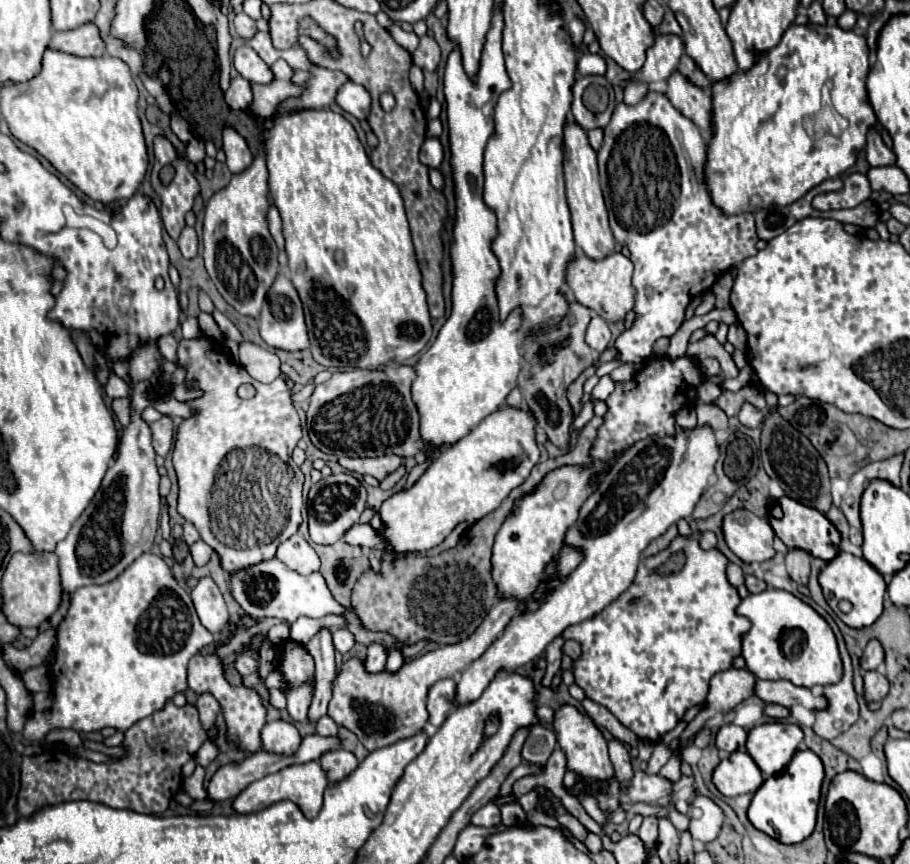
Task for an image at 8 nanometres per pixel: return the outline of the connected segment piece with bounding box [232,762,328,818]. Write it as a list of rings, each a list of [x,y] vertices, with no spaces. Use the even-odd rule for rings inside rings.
[[[306,762],[306,764],[292,764],[292,766],[286,766],[282,768],[280,772],[274,772],[274,774],[268,774],[264,776],[262,780],[256,780],[252,782],[250,786],[246,786],[232,802],[232,808],[234,812],[238,814],[250,814],[250,812],[258,812],[262,808],[268,808],[270,804],[276,804],[280,800],[292,800],[296,802],[306,816],[314,816],[320,806],[322,806],[322,794],[328,786],[328,778],[326,778],[326,772],[322,770],[322,766],[318,762]]]

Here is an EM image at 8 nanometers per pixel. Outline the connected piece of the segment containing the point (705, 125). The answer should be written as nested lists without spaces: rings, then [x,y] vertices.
[[[674,72],[674,76],[670,76],[668,80],[666,96],[674,104],[674,108],[678,108],[686,118],[690,118],[700,130],[708,132],[710,136],[712,100],[702,88],[694,86],[680,72]]]

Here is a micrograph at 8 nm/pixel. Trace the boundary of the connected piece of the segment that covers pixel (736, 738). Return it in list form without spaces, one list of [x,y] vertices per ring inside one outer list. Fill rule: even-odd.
[[[726,724],[716,732],[716,748],[724,752],[734,752],[742,750],[746,744],[748,732],[736,724]]]

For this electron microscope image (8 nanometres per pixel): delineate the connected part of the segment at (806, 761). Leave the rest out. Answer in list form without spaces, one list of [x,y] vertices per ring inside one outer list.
[[[798,750],[784,770],[766,778],[762,786],[754,792],[748,808],[748,820],[752,822],[754,828],[758,828],[768,836],[772,836],[774,832],[774,838],[784,844],[802,842],[812,834],[816,824],[822,780],[824,780],[824,768],[820,758],[812,750]]]

